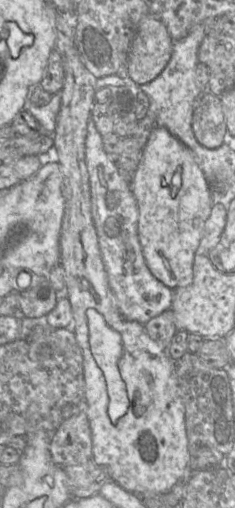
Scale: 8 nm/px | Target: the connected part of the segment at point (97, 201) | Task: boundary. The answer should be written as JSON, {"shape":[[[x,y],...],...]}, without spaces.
{"shape":[[[90,117],[86,136],[92,215],[109,286],[120,314],[142,325],[172,306],[173,290],[152,275],[145,262],[138,236],[139,208],[130,181],[119,172],[103,148],[102,135]]]}

